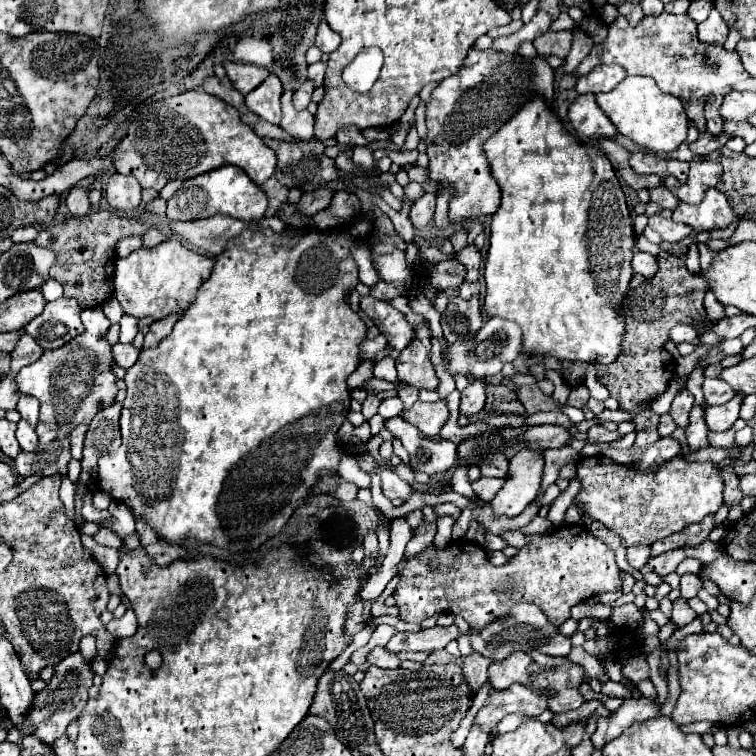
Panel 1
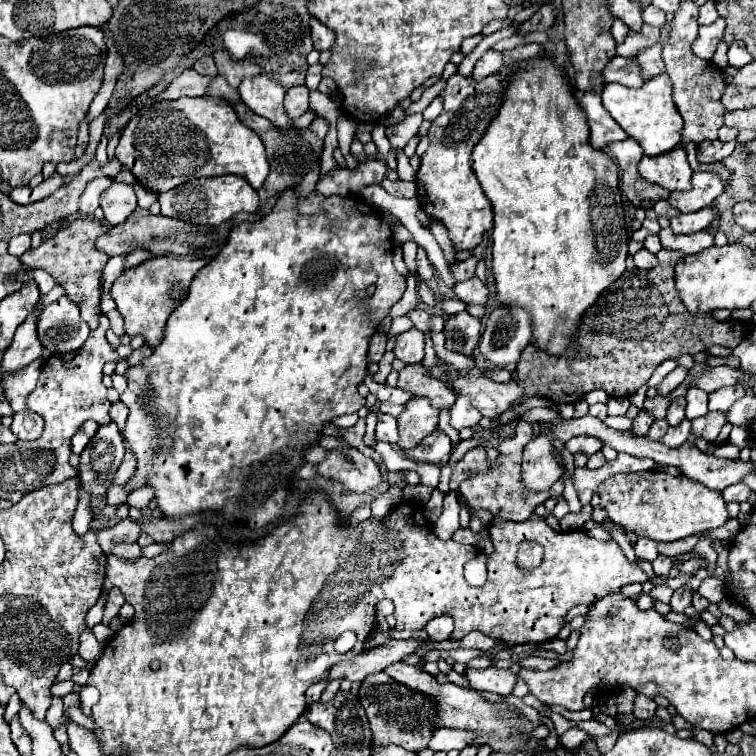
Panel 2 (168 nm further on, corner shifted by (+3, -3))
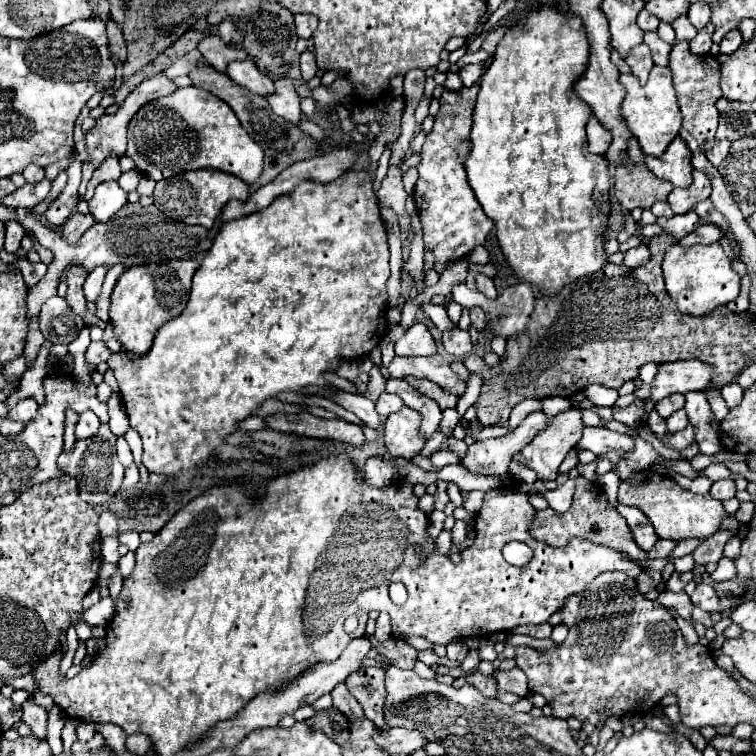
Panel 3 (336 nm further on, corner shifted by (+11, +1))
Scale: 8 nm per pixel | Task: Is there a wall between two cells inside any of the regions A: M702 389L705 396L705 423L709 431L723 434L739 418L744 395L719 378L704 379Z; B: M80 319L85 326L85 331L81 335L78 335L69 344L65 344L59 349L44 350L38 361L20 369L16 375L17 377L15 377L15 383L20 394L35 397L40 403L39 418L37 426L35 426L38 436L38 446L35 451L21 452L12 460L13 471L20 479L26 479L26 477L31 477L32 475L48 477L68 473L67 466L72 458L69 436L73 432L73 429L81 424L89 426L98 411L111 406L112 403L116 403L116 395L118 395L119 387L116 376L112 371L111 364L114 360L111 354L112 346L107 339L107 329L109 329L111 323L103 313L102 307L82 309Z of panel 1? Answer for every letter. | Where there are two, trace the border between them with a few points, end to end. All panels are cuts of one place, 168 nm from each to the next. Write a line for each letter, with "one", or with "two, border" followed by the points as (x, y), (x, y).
A: two, border (738, 392), (722, 404), (705, 406)
B: one

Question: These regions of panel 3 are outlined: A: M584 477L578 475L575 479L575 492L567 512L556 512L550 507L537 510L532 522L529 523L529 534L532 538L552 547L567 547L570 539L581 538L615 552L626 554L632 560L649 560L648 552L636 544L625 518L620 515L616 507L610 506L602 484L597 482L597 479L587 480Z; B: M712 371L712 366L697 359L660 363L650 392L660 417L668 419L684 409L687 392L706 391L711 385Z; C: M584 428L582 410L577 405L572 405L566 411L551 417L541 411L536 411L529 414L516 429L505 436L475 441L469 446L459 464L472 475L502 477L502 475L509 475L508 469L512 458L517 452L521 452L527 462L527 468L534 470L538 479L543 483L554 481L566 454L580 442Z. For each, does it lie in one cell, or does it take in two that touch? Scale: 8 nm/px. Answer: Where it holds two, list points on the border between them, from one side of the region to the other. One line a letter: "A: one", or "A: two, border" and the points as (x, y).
A: one
B: two, border (685, 394), (679, 392), (670, 393), (655, 403)
C: two, border (549, 417), (545, 426), (521, 451)

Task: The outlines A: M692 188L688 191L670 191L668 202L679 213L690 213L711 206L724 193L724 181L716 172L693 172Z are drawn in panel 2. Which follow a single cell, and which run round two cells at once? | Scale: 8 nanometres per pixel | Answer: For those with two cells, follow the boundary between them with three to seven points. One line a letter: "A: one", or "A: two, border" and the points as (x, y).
A: one

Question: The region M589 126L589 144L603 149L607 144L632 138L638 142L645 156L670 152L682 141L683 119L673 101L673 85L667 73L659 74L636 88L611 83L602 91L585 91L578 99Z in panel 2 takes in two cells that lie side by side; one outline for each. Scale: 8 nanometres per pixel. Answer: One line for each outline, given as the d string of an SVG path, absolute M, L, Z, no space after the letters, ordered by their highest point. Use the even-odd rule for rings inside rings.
M667 73L645 80L636 88L618 83L603 85L600 93L604 109L627 136L638 142L645 156L658 156L681 145L683 119L673 101L673 85Z
M599 91L581 93L578 105L585 112L585 121L589 126L589 144L592 148L603 149L609 143L629 138L604 109Z

